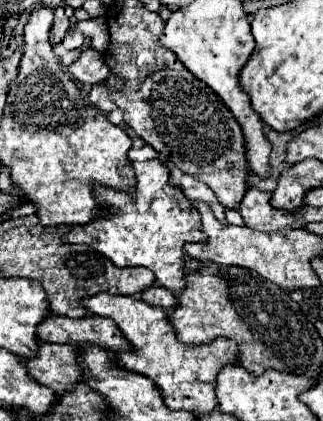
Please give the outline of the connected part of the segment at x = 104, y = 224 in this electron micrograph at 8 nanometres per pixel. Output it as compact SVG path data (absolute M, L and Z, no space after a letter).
M160 159L134 163L136 193L114 191L108 187L94 187L94 195L108 207L102 217L88 225L76 225L62 237L66 243L90 245L106 255L118 267L148 267L156 275L156 283L178 293L186 287L184 273L184 245L204 241L200 229L200 213L186 199L184 191L168 181L170 169Z

